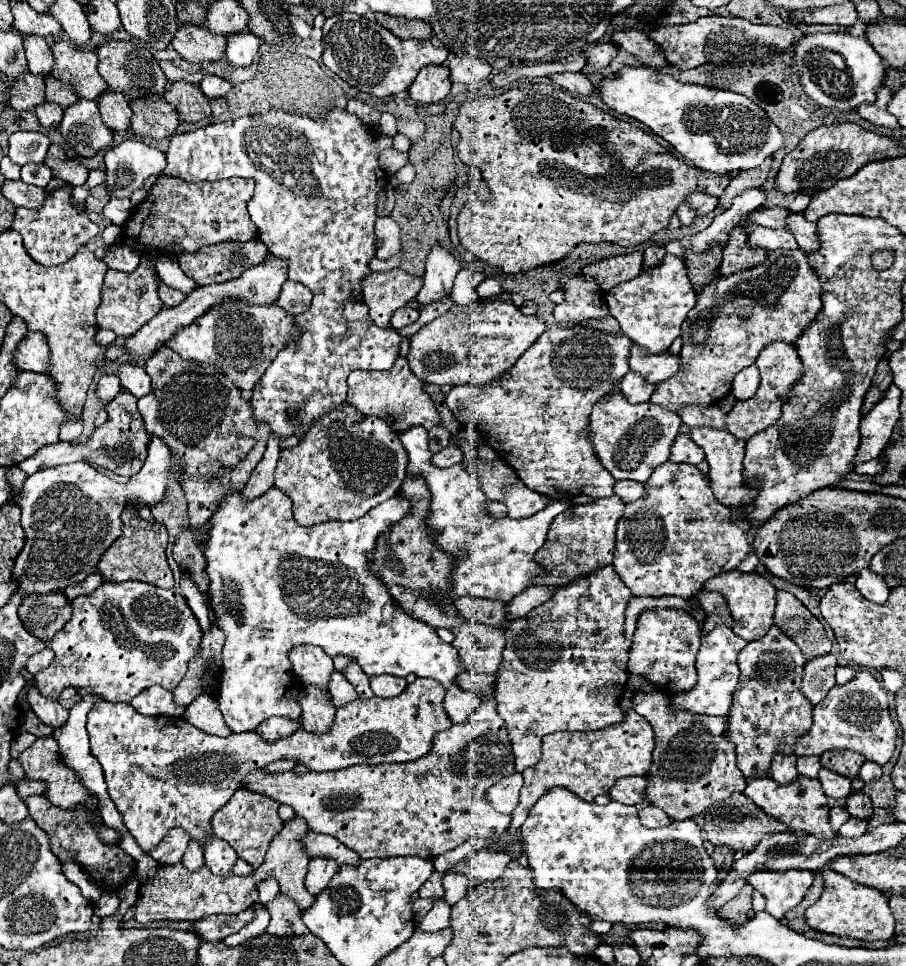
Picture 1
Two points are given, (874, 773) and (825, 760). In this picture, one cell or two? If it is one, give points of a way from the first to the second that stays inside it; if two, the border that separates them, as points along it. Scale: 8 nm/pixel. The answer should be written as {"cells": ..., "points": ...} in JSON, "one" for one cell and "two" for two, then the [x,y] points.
{"cells":"two","points":[[858,778],[858,773],[860,772],[861,766],[867,760]]}

